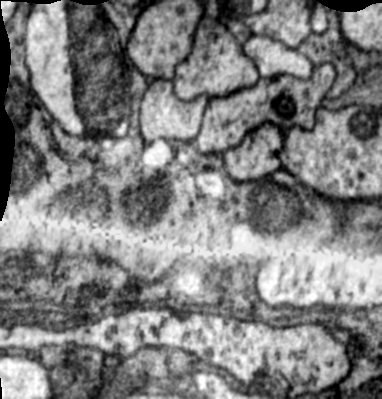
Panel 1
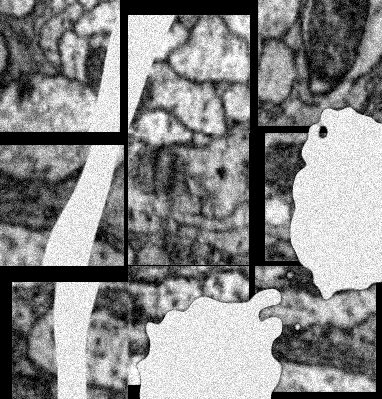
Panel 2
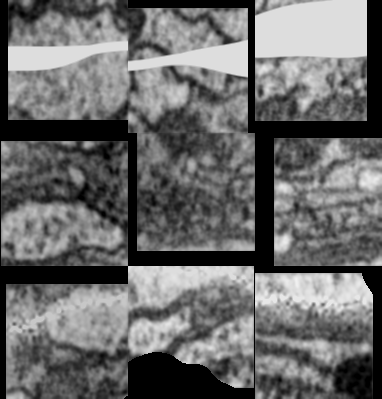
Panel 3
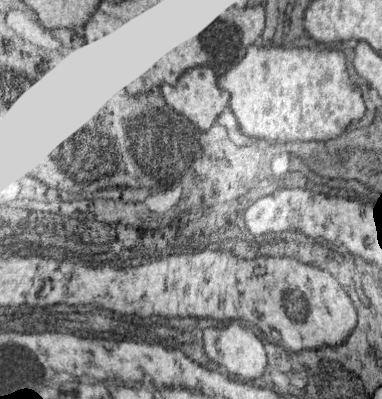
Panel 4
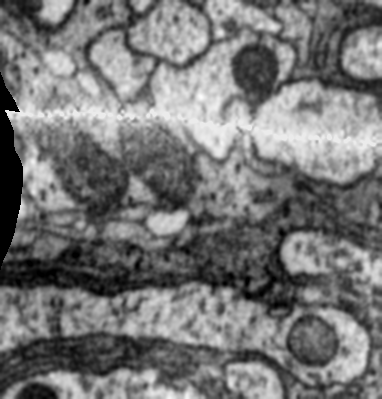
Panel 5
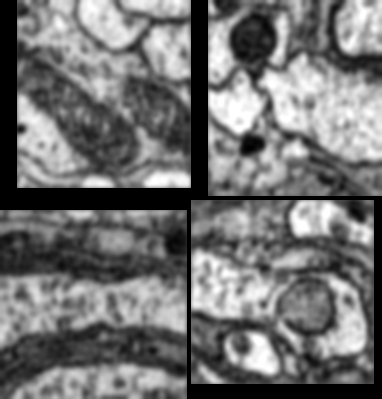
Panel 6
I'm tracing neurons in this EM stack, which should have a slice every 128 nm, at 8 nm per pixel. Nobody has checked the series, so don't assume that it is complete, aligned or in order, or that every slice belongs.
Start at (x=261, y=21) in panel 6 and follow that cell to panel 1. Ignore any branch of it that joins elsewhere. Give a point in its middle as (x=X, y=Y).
(x=287, y=102)

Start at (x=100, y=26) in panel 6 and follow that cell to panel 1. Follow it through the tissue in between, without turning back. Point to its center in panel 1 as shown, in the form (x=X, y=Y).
(x=162, y=115)

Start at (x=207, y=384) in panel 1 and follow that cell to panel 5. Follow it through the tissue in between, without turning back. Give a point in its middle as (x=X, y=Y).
(x=252, y=379)

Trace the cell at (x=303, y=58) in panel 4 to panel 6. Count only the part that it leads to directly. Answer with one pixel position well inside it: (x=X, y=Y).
(x=345, y=111)

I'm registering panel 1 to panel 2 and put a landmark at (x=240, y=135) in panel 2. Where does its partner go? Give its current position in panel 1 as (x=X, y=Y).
(x=173, y=167)

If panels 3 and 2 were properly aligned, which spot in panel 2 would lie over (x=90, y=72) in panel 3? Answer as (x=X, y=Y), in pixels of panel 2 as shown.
(x=57, y=122)

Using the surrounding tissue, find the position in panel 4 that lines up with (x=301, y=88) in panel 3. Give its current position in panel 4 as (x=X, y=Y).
(x=5, y=69)

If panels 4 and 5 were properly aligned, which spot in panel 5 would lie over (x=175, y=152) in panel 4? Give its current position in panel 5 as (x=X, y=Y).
(x=187, y=179)

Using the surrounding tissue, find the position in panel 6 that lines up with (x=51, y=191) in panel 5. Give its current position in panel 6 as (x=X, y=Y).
(x=68, y=161)

